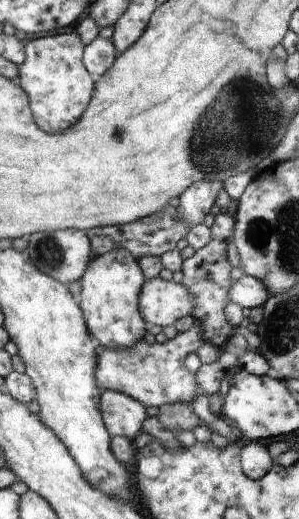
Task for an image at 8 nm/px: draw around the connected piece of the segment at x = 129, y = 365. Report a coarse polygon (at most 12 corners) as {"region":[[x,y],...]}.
{"region":[[196,318],[162,344],[100,345],[95,381],[147,407],[202,393],[183,365],[204,341]]}

